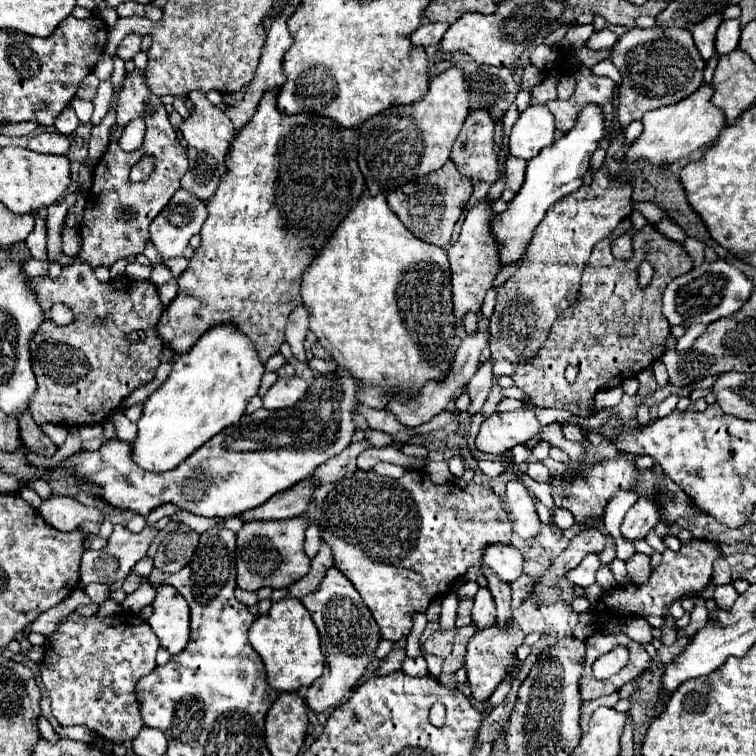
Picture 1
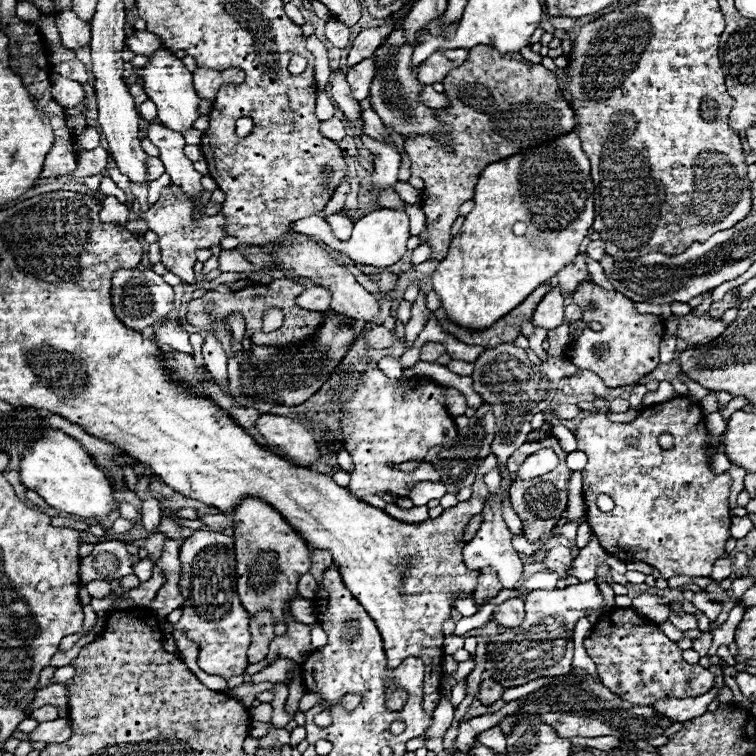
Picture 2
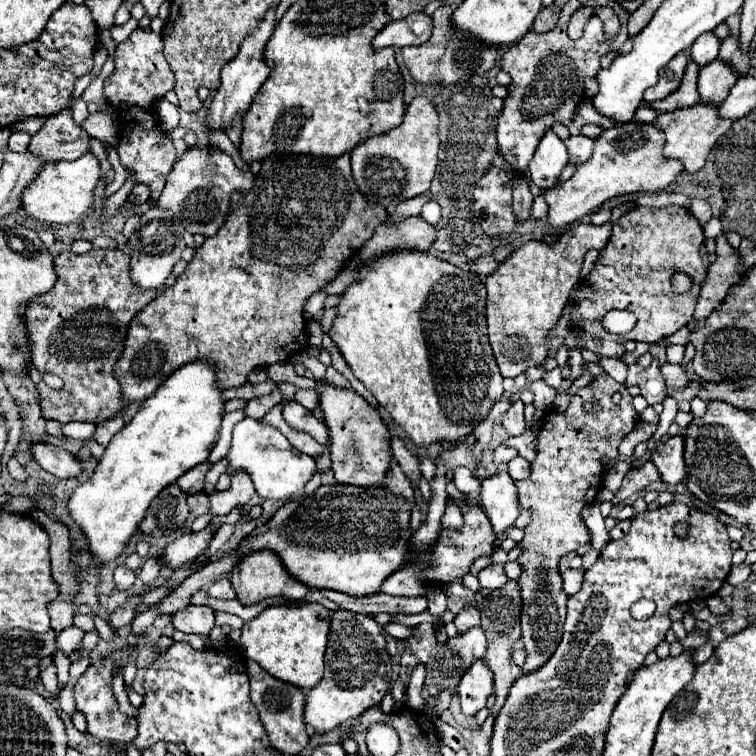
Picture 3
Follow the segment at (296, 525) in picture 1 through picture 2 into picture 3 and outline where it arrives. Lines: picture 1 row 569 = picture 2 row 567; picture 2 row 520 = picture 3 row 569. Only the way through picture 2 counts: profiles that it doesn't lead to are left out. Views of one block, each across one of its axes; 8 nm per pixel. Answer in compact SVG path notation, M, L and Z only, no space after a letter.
M258 550L258 552L250 552L246 554L236 568L230 574L230 582L238 594L238 600L246 606L250 604L258 604L262 600L266 600L268 596L286 596L290 600L302 600L308 594L308 586L302 584L300 580L292 578L288 574L288 570L284 568L282 560L278 554L274 554L272 550Z

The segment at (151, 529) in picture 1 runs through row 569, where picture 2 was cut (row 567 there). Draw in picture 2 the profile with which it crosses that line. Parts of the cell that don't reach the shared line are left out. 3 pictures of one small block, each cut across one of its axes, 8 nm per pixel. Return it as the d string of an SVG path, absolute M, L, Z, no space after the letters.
M108 540L98 542L90 556L82 558L80 564L80 578L82 584L92 580L118 580L122 576L132 574L132 554L126 550L126 542L122 540Z

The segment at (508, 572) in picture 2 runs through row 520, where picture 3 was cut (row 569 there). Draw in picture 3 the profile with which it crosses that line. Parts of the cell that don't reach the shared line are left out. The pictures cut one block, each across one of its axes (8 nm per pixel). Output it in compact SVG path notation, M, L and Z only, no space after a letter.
M490 564L486 566L480 574L478 574L478 580L480 580L480 586L482 588L490 588L490 590L496 590L500 586L506 584L506 574L504 574L504 564Z

